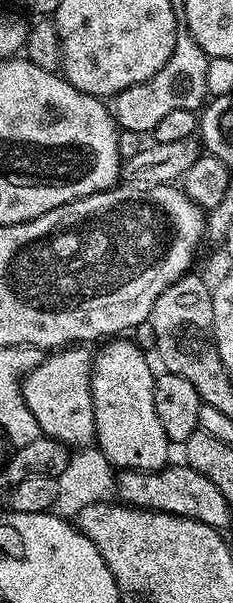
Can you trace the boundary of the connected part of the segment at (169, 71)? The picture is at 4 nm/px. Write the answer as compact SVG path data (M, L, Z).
M188 31L178 32L171 59L151 79L135 83L118 93L111 101L113 120L122 130L129 133L152 134L153 128L160 123L170 111L191 109L200 110L207 101L207 63L210 57L195 43Z

